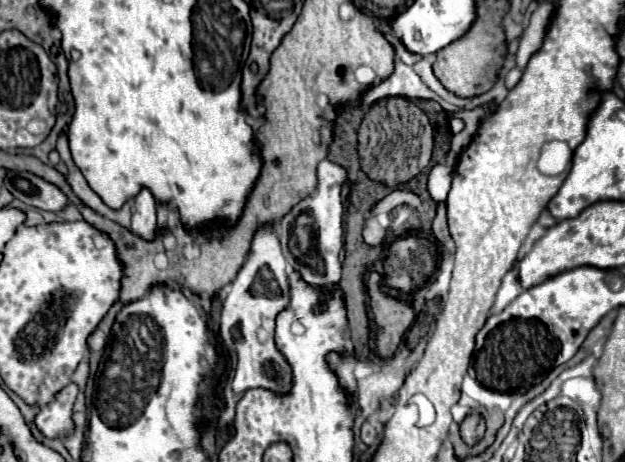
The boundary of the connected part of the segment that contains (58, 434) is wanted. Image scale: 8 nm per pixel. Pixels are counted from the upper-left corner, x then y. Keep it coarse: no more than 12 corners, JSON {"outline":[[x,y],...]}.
{"outline":[[69,382],[39,408],[35,426],[45,438],[73,434],[77,384]]}

